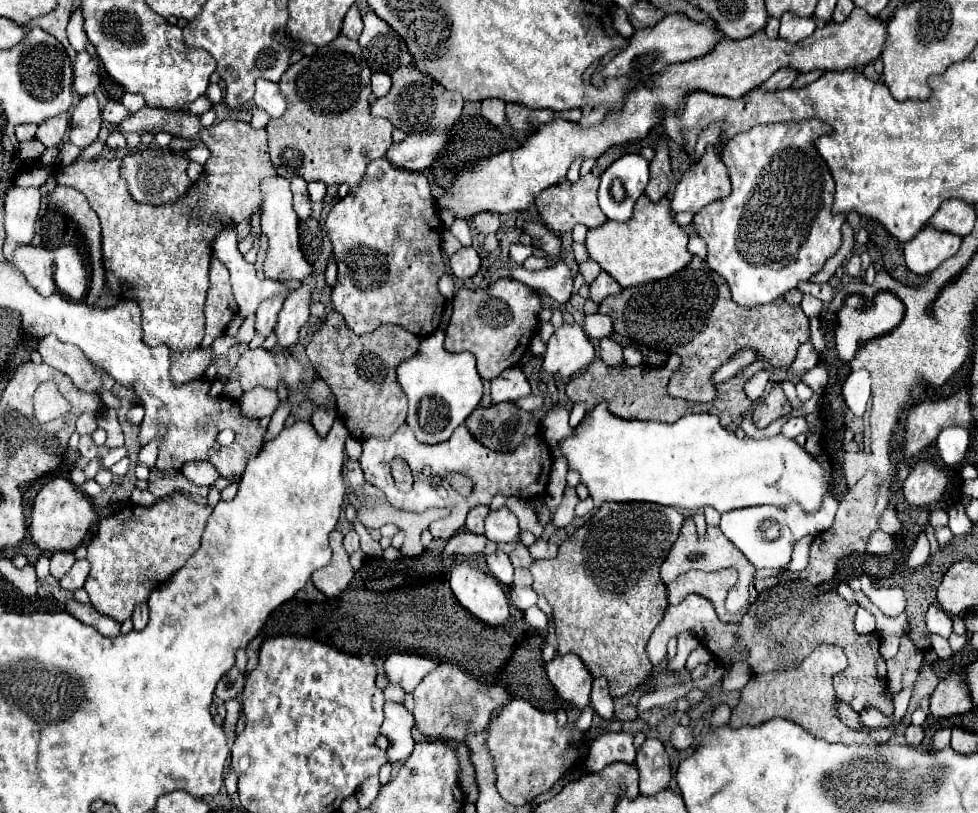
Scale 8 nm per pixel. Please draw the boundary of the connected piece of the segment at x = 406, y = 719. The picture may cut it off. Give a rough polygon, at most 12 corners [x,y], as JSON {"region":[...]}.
{"region":[[398,702],[384,704],[380,732],[388,760],[404,762],[414,748],[414,716]]}

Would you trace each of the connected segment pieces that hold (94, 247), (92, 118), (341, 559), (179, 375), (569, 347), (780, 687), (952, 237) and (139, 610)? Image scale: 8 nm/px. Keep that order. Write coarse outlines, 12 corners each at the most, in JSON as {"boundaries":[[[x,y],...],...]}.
{"boundaries":[[[58,186],[50,198],[84,232],[92,282],[86,304],[104,288],[100,222],[82,192]],[[96,96],[80,98],[70,118],[68,140],[86,148],[98,138]],[[342,532],[330,534],[332,560],[312,574],[314,586],[338,596],[354,570],[342,546]],[[204,348],[172,350],[176,386],[204,378],[212,354]],[[578,324],[548,340],[544,370],[568,380],[596,358]],[[838,646],[754,674],[730,726],[790,720],[830,744],[870,744],[836,710]],[[924,226],[904,244],[906,266],[930,274],[958,252],[962,238]],[[148,604],[134,608],[134,630],[146,628]]]}

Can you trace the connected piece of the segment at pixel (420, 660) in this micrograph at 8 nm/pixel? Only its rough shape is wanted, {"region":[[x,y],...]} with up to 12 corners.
{"region":[[390,654],[390,682],[412,692],[436,666],[416,654]]}

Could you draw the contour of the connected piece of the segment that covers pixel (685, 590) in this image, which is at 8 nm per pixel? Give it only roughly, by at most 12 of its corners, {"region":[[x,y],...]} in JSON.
{"region":[[732,568],[686,572],[666,586],[668,606],[688,594],[714,604],[722,622],[736,622],[724,606],[738,582]]}

